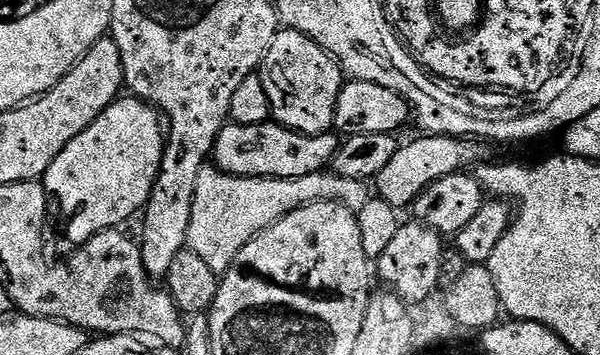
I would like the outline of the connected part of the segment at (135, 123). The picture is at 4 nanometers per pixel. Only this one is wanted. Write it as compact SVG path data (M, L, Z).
M138 96L127 97L110 102L95 121L68 142L42 177L42 184L49 195L56 194L64 202L78 204L78 210L66 226L66 238L72 246L83 246L94 235L106 229L121 227L122 222L134 217L139 211L141 213L151 201L164 159L166 132L161 115L154 106Z

